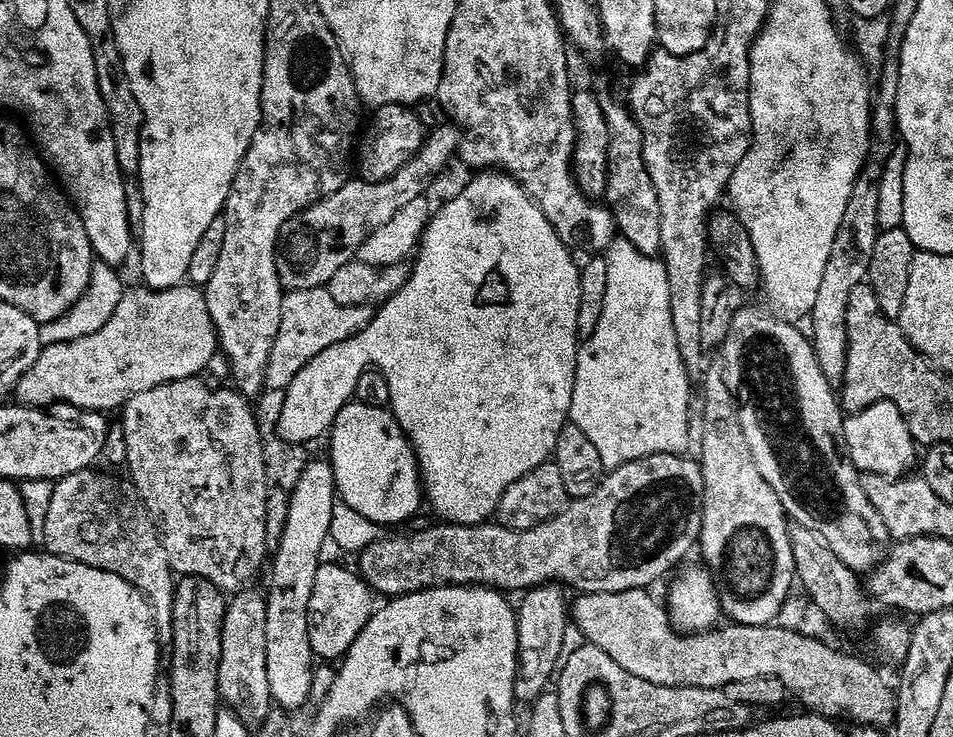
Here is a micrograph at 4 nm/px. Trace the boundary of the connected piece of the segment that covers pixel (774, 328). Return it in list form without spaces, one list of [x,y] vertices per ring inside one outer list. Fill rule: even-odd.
[[[740,308],[736,317],[730,322],[730,332],[726,334],[722,345],[722,353],[724,352],[724,360],[722,359],[722,367],[726,374],[726,386],[730,386],[730,394],[733,402],[736,403],[736,413],[740,419],[742,426],[742,434],[746,434],[746,446],[750,446],[750,454],[754,454],[754,462],[758,466],[758,470],[762,474],[762,478],[774,490],[774,494],[778,494],[778,498],[782,502],[785,513],[799,527],[810,530],[814,534],[818,534],[820,539],[824,541],[826,546],[830,546],[830,550],[834,550],[834,554],[838,554],[838,558],[842,558],[842,562],[846,566],[850,566],[850,570],[857,574],[871,573],[873,568],[884,561],[886,555],[886,547],[884,543],[890,540],[888,531],[886,530],[886,522],[882,522],[882,514],[878,514],[878,510],[874,510],[874,506],[870,502],[870,498],[866,498],[866,490],[861,473],[857,472],[851,460],[848,459],[845,449],[842,447],[844,434],[845,413],[842,411],[841,401],[834,393],[834,386],[829,383],[828,379],[822,374],[822,366],[818,366],[818,358],[816,352],[812,348],[812,341],[807,335],[804,336],[799,332],[795,323],[779,318],[773,318],[771,315],[763,316],[760,312],[755,312],[752,308]]]

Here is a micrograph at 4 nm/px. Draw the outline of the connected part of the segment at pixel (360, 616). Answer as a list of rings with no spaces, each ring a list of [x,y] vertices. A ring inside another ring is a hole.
[[[321,563],[308,607],[308,633],[313,657],[320,659],[321,656],[324,662],[343,661],[358,634],[362,634],[372,621],[372,613],[378,608],[375,599],[372,589],[353,569],[351,572],[340,564]]]

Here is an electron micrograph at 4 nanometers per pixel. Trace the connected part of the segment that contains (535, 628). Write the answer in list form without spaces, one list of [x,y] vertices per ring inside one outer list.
[[[559,583],[542,584],[538,588],[529,588],[523,593],[521,604],[518,604],[516,621],[518,622],[518,650],[520,663],[516,665],[516,685],[514,694],[521,705],[531,706],[536,700],[549,691],[552,675],[556,667],[562,664],[562,638],[570,626],[570,600],[564,597],[565,589]]]

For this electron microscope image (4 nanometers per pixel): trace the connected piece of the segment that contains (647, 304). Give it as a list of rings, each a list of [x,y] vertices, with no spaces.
[[[623,238],[613,240],[606,253],[606,302],[602,310],[602,318],[598,322],[598,330],[594,330],[592,337],[579,345],[576,353],[576,381],[570,417],[571,423],[576,424],[578,430],[582,430],[586,438],[590,438],[590,442],[594,442],[598,455],[602,457],[604,469],[621,468],[624,464],[647,456],[678,456],[689,451],[687,449],[688,407],[692,404],[692,384],[688,381],[688,372],[690,370],[684,363],[684,355],[678,338],[674,338],[674,320],[670,318],[670,282],[666,278],[666,266],[663,259],[647,256],[634,250],[634,246],[630,246],[630,242],[626,242]]]

